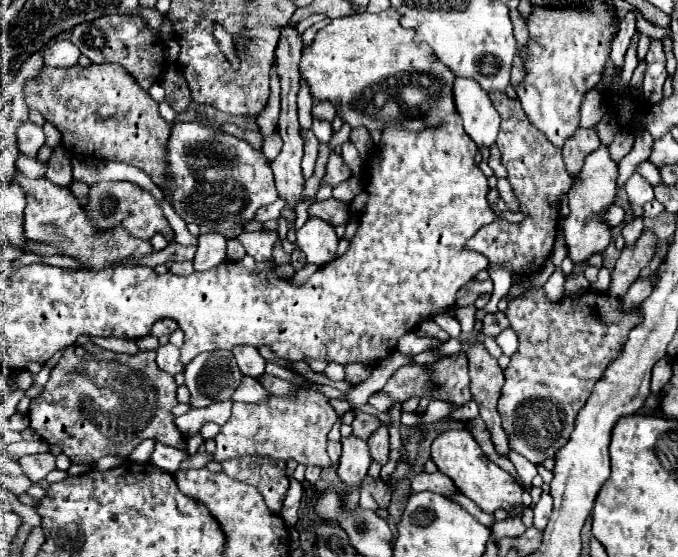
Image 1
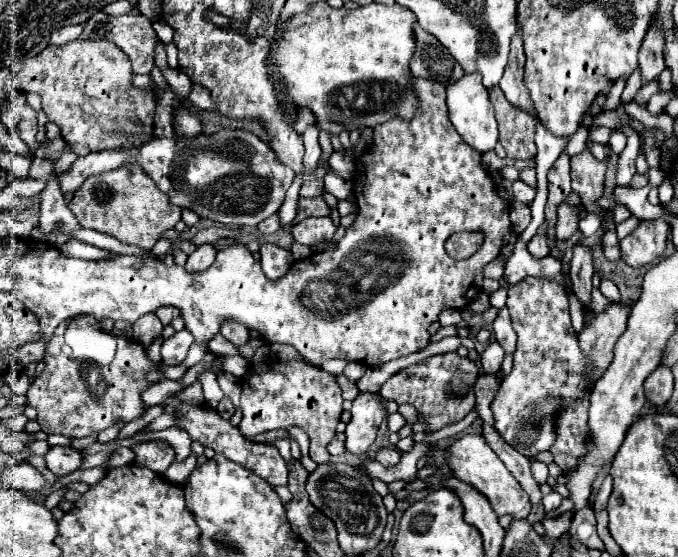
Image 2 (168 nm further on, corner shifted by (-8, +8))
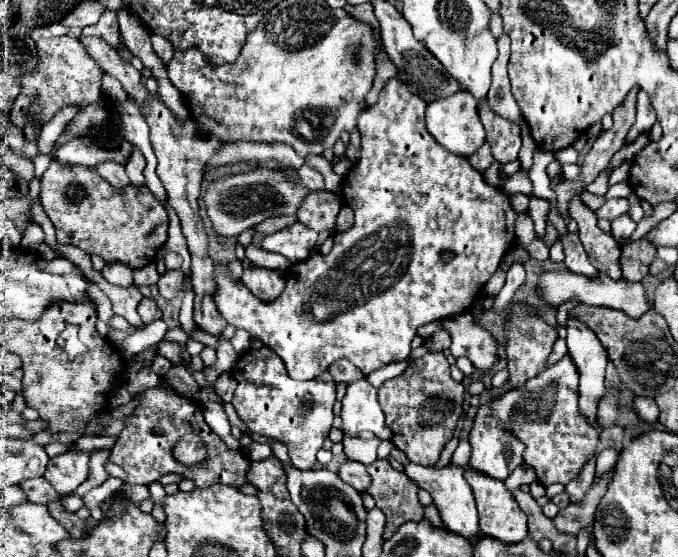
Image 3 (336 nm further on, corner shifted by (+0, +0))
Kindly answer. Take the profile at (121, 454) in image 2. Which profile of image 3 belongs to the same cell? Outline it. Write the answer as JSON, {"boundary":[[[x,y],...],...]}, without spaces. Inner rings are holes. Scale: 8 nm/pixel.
{"boundary":[[[68,450],[60,456],[50,458],[44,478],[60,492],[72,494],[88,478],[88,454],[78,450]]]}

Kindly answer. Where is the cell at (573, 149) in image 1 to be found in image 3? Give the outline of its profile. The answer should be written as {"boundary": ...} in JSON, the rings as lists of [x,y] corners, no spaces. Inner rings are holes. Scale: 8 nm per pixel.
{"boundary":[[[580,196],[576,200],[572,200],[570,216],[578,222],[580,242],[584,244],[584,250],[586,250],[592,266],[598,272],[608,274],[612,280],[620,280],[622,278],[620,246],[616,244],[616,240],[610,234],[606,234],[598,228],[596,214],[580,202]]]}

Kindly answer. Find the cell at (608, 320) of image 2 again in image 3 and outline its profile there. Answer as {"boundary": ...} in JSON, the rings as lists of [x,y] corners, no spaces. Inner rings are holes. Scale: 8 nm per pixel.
{"boundary":[[[568,354],[522,386],[494,398],[492,418],[500,422],[504,432],[526,446],[524,464],[534,468],[542,486],[574,480],[598,446],[598,432],[578,412],[578,376]]]}

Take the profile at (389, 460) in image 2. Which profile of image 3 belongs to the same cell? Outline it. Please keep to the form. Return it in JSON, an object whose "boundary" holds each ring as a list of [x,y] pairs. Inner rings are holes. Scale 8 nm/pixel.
{"boundary":[[[388,460],[372,462],[366,468],[366,472],[372,478],[366,492],[374,498],[376,508],[382,510],[384,516],[386,516],[386,526],[384,526],[384,534],[382,534],[384,540],[388,540],[404,522],[420,522],[420,520],[424,520],[424,508],[418,502],[418,488],[416,488],[416,484],[412,484],[412,480],[408,480],[408,476],[404,476],[404,472],[394,470]]]}

